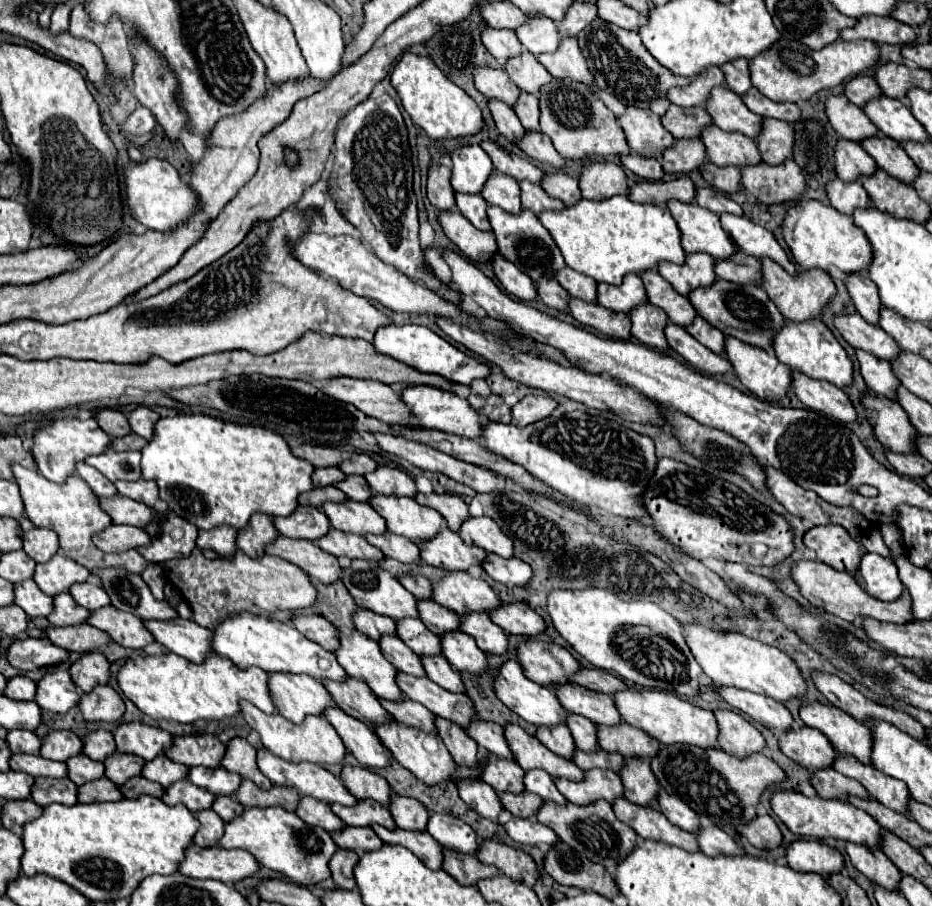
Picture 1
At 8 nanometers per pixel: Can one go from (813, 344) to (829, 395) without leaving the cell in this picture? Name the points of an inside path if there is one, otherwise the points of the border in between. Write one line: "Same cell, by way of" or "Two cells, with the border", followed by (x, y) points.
Two cells, with the border (792, 370), (816, 380), (829, 381), (831, 385), (844, 389)

